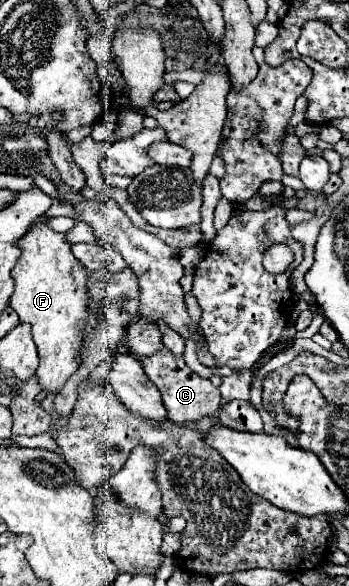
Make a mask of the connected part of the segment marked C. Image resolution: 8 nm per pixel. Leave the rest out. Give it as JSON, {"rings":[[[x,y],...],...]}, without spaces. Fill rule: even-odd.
{"rings":[[[162,349],[150,357],[146,357],[142,361],[144,373],[148,375],[148,379],[158,387],[158,391],[162,393],[162,401],[164,407],[168,411],[168,419],[172,423],[188,423],[188,421],[200,421],[204,417],[212,417],[214,413],[220,411],[222,407],[222,395],[218,391],[218,387],[214,387],[208,379],[198,377],[186,363],[184,359],[174,357],[168,349]]]}

